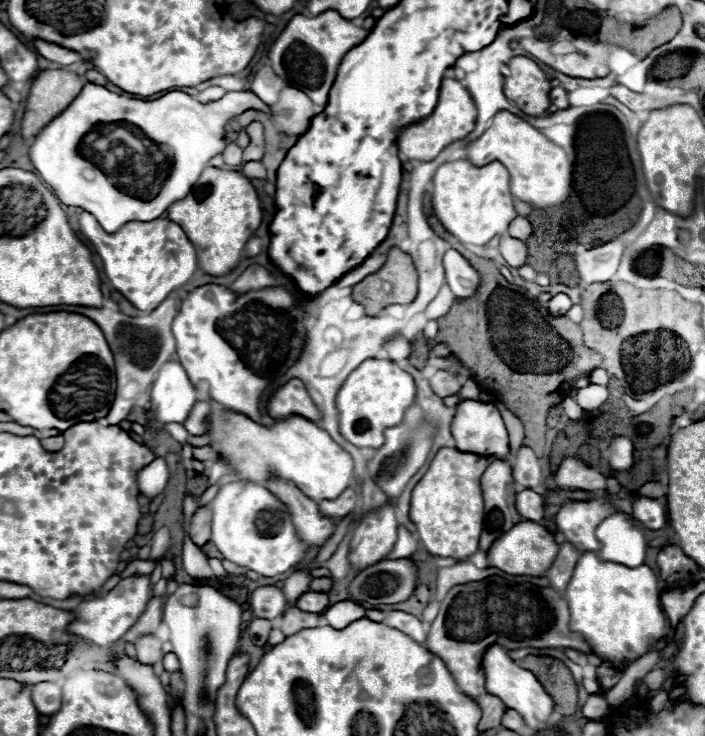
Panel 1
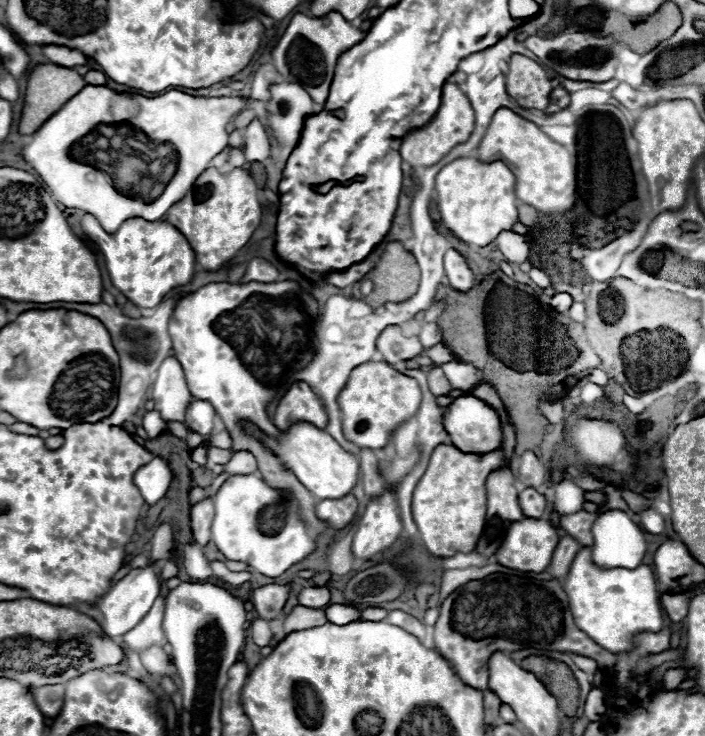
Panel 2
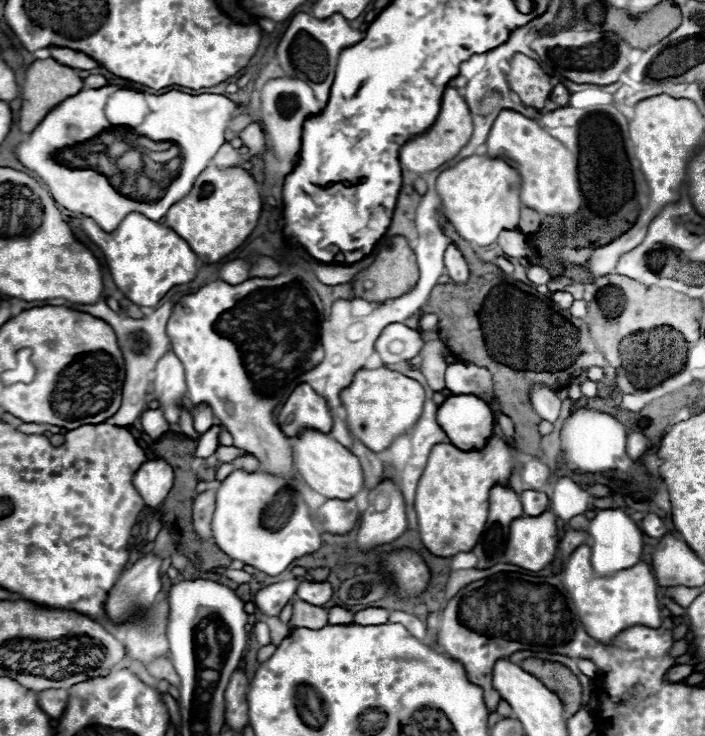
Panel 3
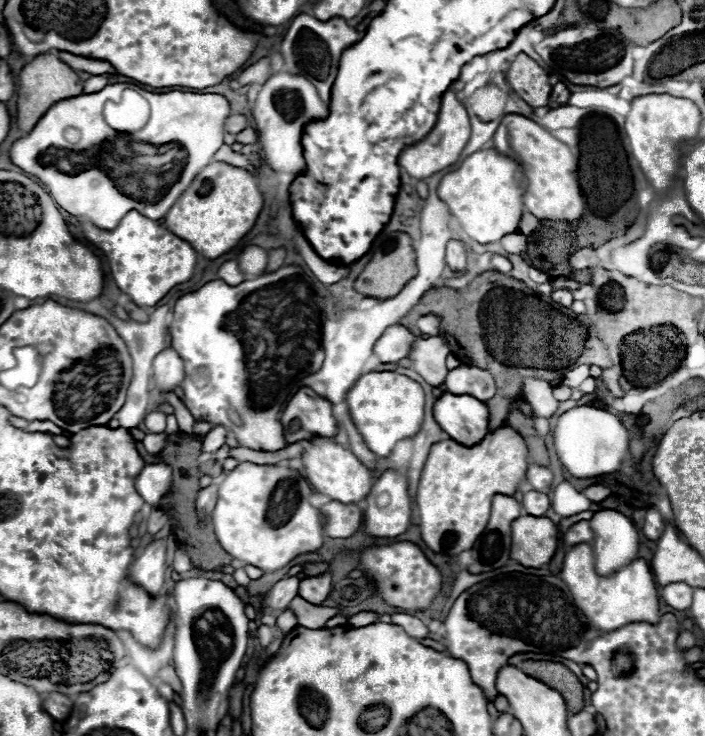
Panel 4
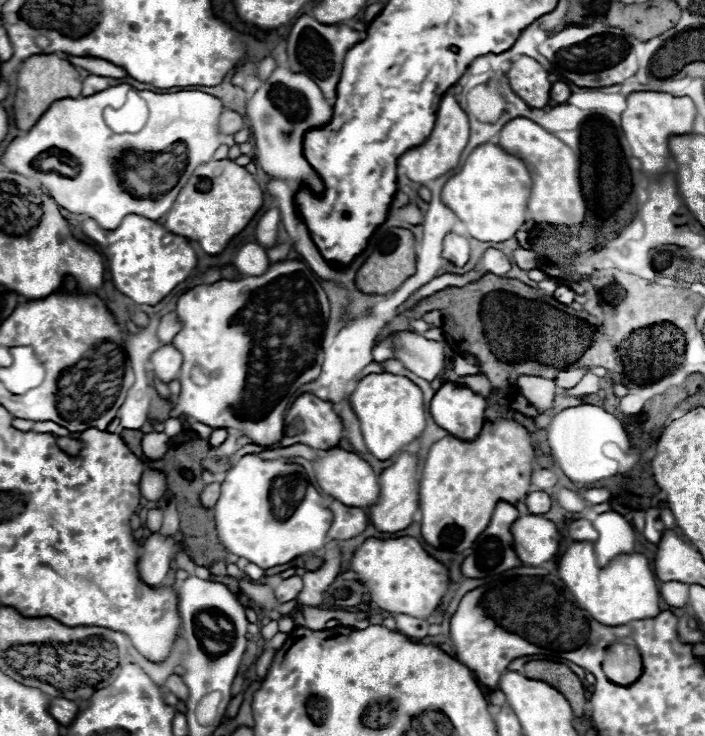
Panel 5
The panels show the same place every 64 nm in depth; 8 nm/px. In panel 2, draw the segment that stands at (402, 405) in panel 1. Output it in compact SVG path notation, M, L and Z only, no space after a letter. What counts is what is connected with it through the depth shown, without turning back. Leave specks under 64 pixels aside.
M366 362L354 368L350 380L338 394L338 406L342 412L342 432L346 440L358 448L380 450L386 446L390 432L400 428L420 406L420 386L414 378L398 372L388 362Z

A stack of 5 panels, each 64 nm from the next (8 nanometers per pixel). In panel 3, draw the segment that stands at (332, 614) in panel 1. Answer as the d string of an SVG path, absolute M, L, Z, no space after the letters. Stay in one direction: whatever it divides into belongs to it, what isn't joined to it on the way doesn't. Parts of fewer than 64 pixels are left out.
M332 606L328 612L328 622L330 624L350 624L354 620L354 614L350 610L344 610L340 606Z

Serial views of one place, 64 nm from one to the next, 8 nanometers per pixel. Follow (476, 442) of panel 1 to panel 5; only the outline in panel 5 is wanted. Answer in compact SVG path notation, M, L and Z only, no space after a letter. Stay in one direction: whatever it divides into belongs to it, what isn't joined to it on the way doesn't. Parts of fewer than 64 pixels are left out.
M442 384L430 402L434 422L460 440L474 440L484 428L488 402L468 388Z

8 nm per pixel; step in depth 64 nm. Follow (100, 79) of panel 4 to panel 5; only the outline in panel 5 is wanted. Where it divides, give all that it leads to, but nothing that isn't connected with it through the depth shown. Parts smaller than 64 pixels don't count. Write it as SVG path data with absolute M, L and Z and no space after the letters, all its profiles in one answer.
M90 74L88 78L82 80L82 96L92 96L96 92L102 92L106 90L108 86L112 86L112 78L106 78L106 76L94 76Z

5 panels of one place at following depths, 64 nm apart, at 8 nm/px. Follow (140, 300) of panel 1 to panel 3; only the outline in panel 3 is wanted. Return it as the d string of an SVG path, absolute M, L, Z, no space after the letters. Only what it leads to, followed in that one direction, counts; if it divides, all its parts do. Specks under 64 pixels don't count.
M138 212L126 216L114 232L102 232L102 228L86 216L82 218L82 230L102 250L114 284L138 306L156 306L172 286L188 284L196 276L198 258L188 242L166 224L146 220L146 216L138 216Z

